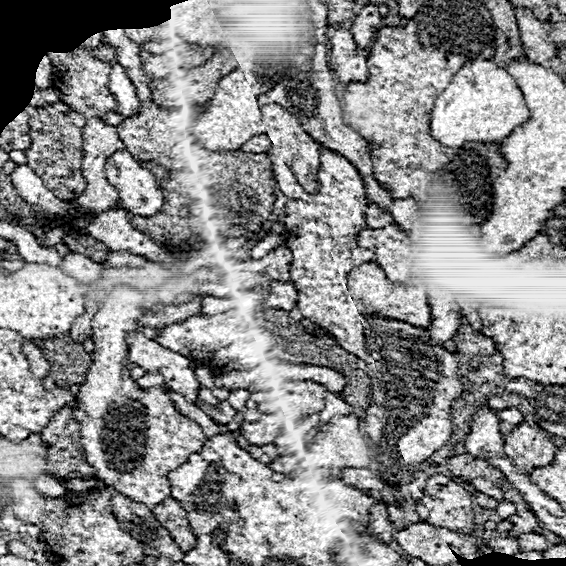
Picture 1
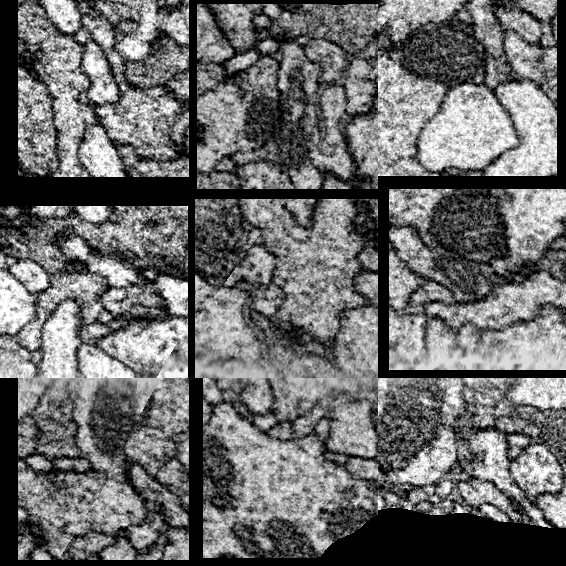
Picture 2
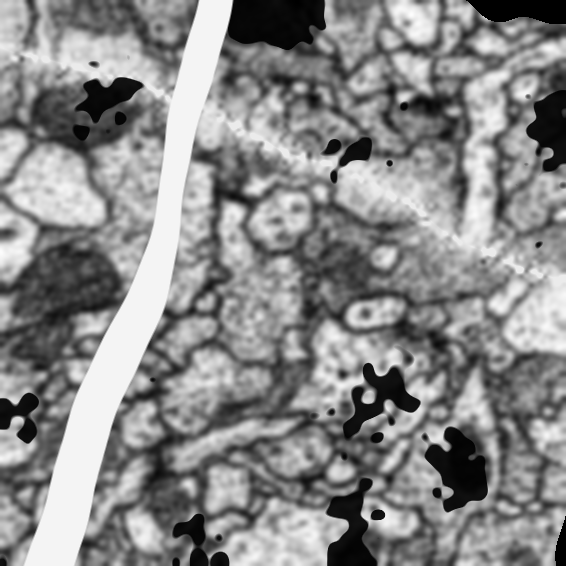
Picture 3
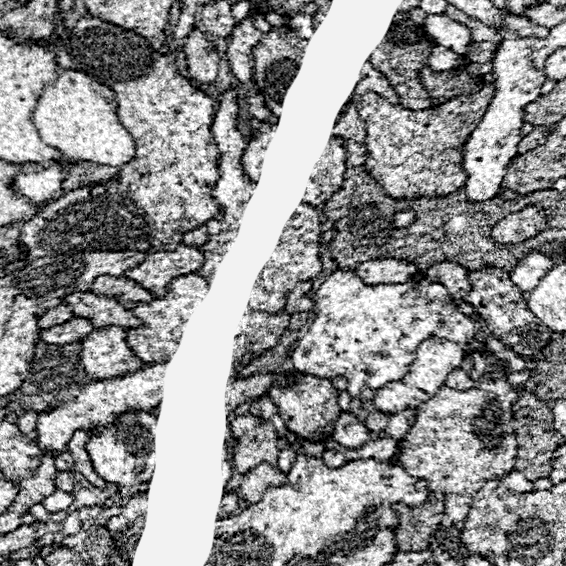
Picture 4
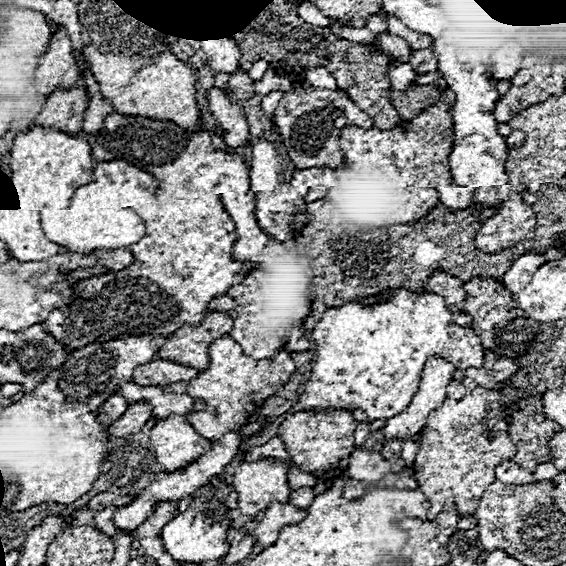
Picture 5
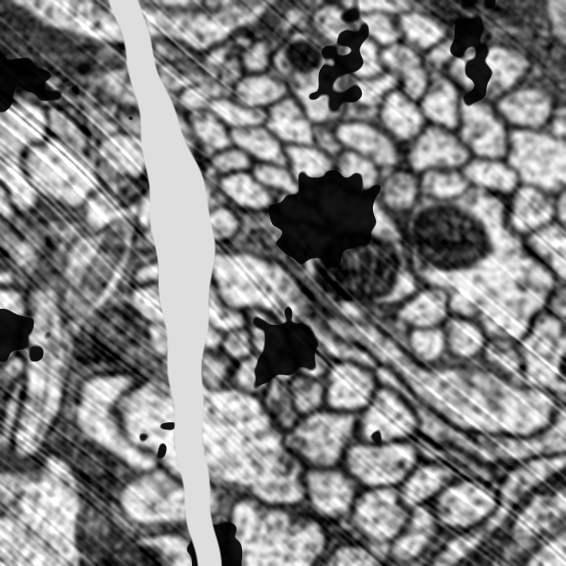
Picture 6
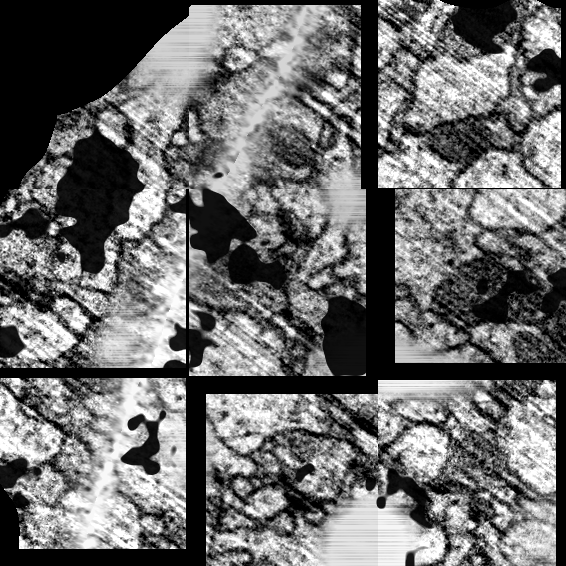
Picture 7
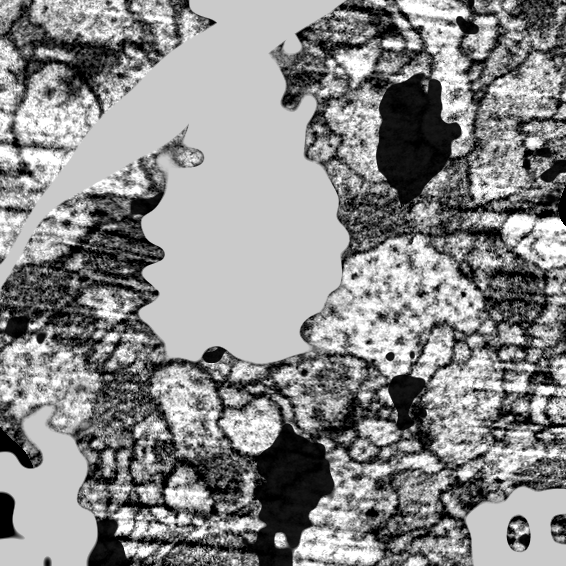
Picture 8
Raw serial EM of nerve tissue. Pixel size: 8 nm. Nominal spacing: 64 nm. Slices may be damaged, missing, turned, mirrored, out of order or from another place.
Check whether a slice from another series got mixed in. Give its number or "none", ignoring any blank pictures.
6

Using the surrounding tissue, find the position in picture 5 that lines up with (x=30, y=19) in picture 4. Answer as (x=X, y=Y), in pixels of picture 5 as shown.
(x=58, y=122)

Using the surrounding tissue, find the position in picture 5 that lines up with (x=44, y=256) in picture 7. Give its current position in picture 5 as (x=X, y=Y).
(x=542, y=214)

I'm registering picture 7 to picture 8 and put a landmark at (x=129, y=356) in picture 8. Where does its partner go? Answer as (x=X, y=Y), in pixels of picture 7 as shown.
(x=462, y=414)

